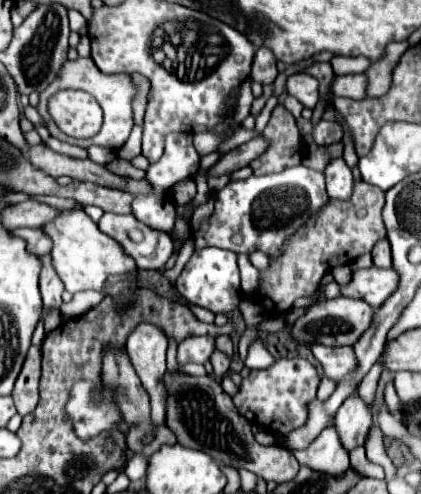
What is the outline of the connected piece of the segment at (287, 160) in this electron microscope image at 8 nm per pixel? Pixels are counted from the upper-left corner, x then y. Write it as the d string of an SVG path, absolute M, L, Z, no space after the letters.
M277 105L271 111L271 119L263 131L263 137L269 141L269 147L263 155L249 163L253 175L281 173L287 167L301 163L303 137L297 129L295 117L283 105Z

